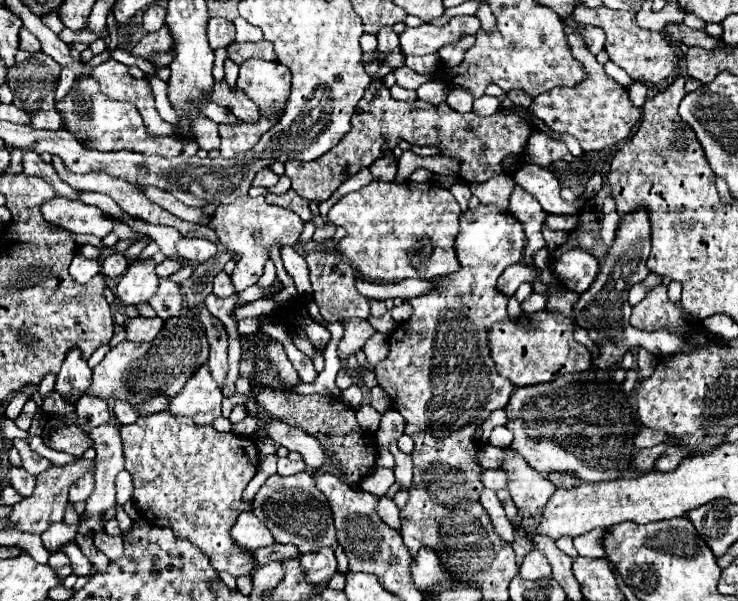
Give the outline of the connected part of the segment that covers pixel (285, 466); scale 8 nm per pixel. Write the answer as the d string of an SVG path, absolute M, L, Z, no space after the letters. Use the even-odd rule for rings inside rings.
M278 457L278 473L280 475L294 475L304 469L306 469L304 463L292 463L288 457Z

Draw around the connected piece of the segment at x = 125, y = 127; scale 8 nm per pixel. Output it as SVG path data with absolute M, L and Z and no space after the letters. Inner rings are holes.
M86 75L84 81L76 83L76 89L70 91L56 109L62 113L62 121L66 123L66 129L76 135L78 141L86 143L88 147L102 149L102 151L138 151L146 155L160 155L160 157L172 157L182 151L182 143L178 135L170 137L152 137L146 133L146 127L142 123L140 113L132 103L120 103L110 101L106 95L100 93L98 83Z

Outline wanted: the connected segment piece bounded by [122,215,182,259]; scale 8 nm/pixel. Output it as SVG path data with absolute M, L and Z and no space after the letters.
M122 217L122 219L128 219L128 225L138 231L138 233L146 233L152 241L158 243L160 251L168 257L168 259L178 259L176 257L176 245L180 241L180 231L176 231L174 227L158 227L158 225L150 225L150 223L142 223L138 219L132 219L132 217Z

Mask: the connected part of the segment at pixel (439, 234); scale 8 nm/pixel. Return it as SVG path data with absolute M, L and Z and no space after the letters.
M372 181L370 185L344 195L328 213L328 221L334 225L342 225L346 229L346 237L338 241L340 253L352 261L352 265L364 275L372 279L386 279L390 283L418 277L418 279L434 279L444 277L448 273L456 273L460 267L454 239L458 235L458 219L460 207L448 189L442 189L436 181L426 183L384 183Z

